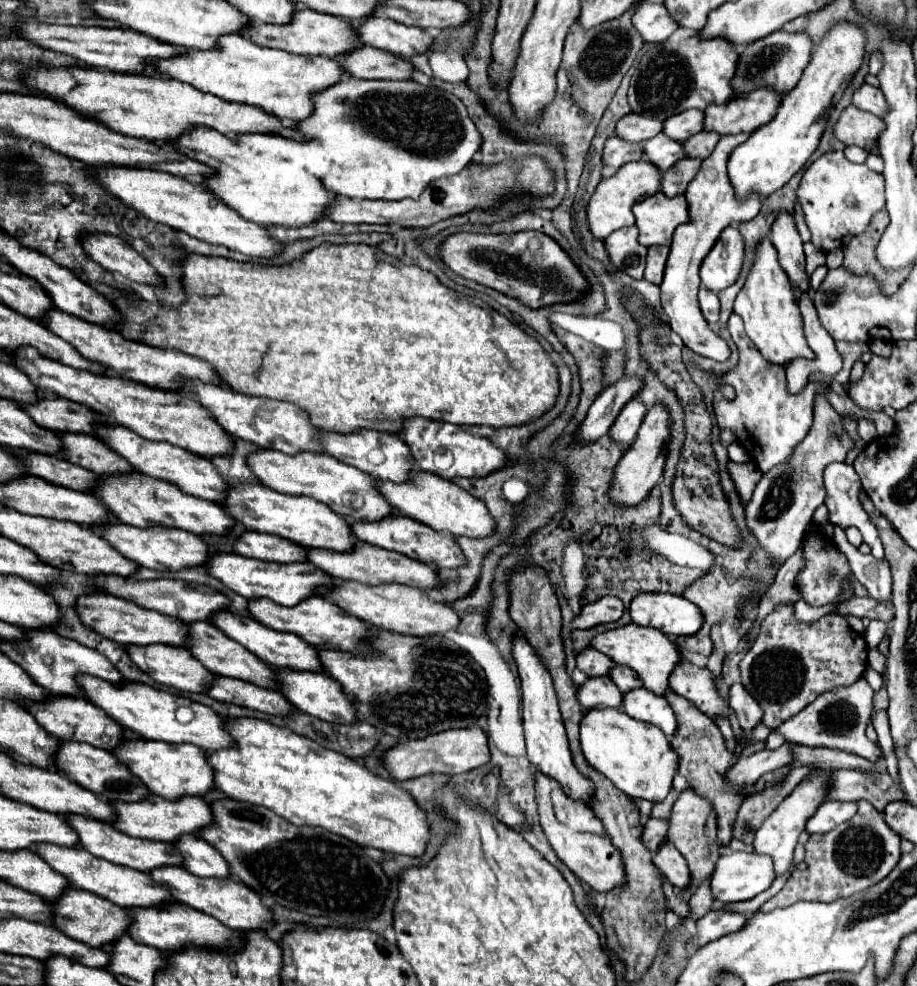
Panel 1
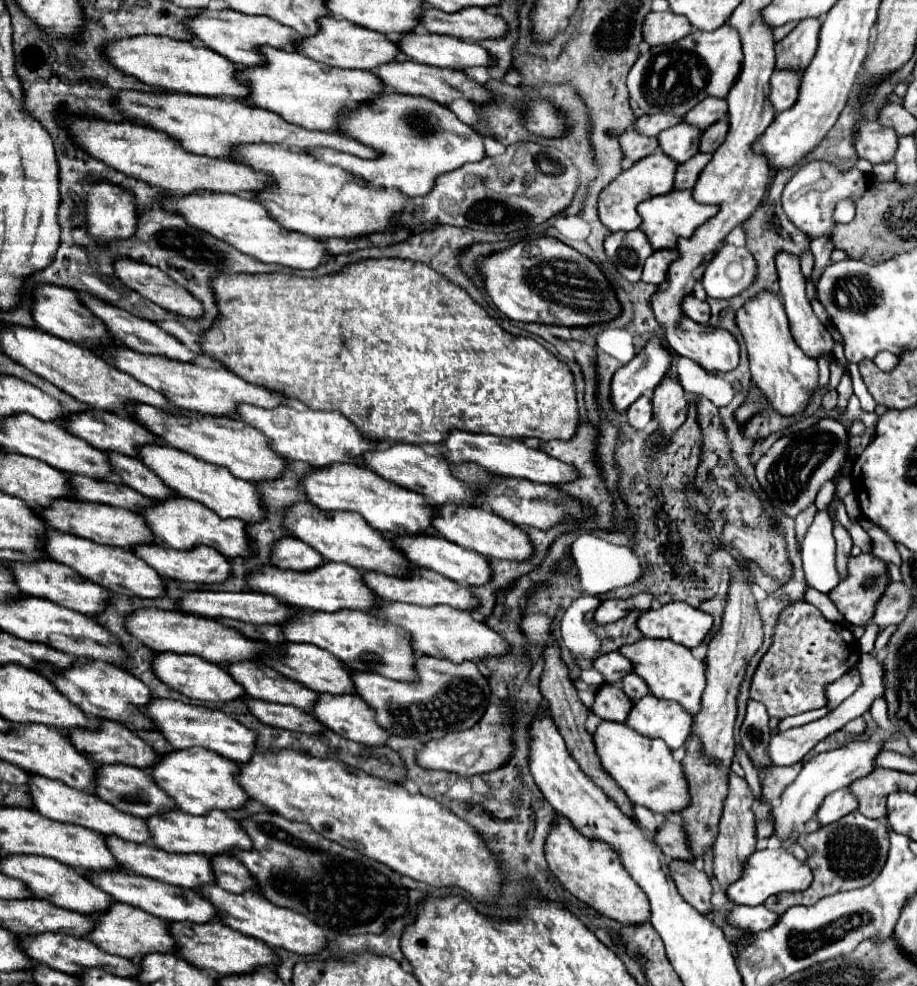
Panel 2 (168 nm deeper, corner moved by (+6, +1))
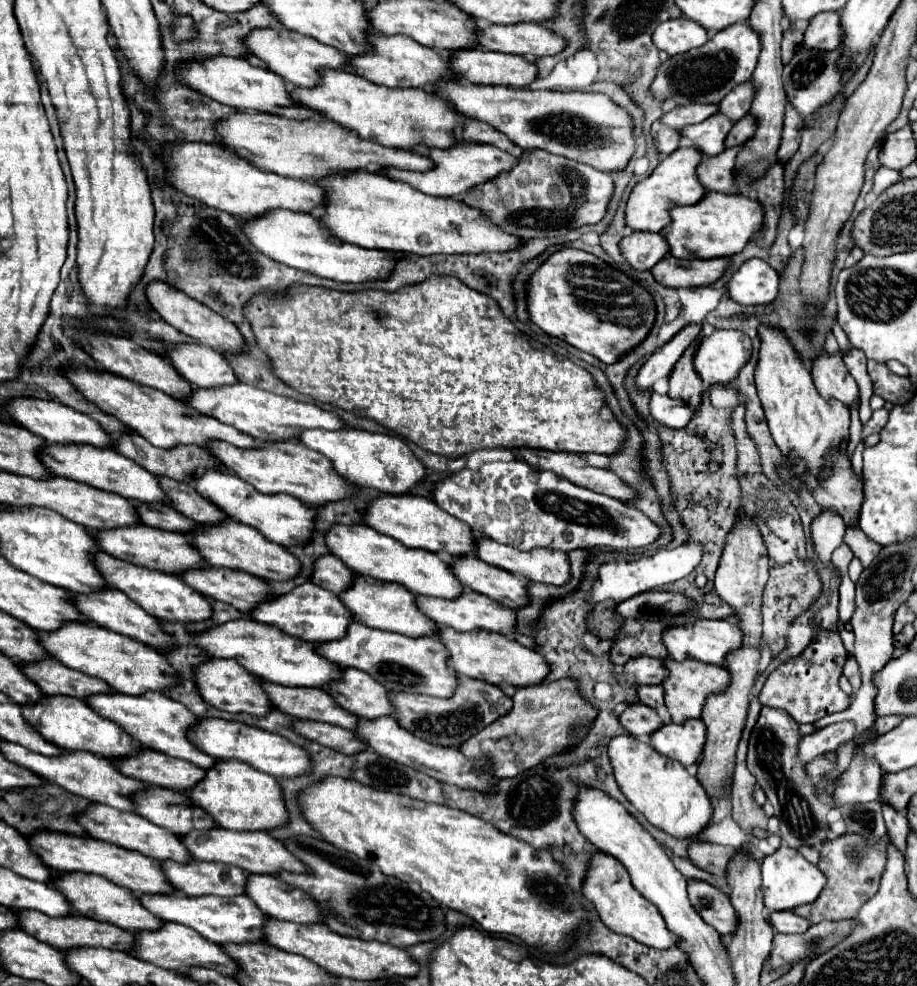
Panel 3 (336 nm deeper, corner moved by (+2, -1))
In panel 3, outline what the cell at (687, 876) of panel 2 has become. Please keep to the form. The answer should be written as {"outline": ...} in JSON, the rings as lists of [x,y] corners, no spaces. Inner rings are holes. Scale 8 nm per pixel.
{"outline":[[[687,880],[687,892],[693,908],[699,912],[699,916],[713,926],[721,936],[727,936],[735,932],[737,928],[737,916],[731,908],[731,902],[727,900],[727,894],[715,886],[711,886],[705,880]]]}

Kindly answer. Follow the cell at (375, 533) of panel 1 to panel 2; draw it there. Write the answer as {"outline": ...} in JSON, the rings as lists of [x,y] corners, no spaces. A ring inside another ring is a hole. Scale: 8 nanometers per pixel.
{"outline":[[[423,534],[423,538],[393,538],[393,540],[397,546],[403,546],[403,550],[407,550],[407,558],[411,558],[415,566],[423,566],[427,570],[443,574],[449,580],[471,584],[471,586],[483,586],[493,576],[493,570],[487,558],[471,550],[463,550],[461,546],[455,546],[437,534]]]}

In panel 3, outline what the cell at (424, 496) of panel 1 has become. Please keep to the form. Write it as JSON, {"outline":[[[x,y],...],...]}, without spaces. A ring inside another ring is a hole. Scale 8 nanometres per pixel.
{"outline":[[[477,538],[475,556],[487,564],[499,566],[533,582],[547,582],[559,586],[569,580],[567,554],[551,552],[551,548],[535,548],[535,552],[523,552],[507,548],[503,544],[495,544],[495,540]]]}

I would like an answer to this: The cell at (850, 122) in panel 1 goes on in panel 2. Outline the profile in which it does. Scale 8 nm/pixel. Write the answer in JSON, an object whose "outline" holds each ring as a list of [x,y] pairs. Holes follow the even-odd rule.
{"outline":[[[863,122],[857,132],[853,132],[855,150],[859,158],[873,164],[891,162],[899,146],[899,136],[895,130],[881,126],[879,122]]]}

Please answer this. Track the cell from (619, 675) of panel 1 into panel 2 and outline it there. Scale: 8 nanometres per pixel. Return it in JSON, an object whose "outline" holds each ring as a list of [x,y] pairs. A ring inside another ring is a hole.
{"outline":[[[627,674],[627,678],[623,678],[623,692],[633,700],[641,700],[643,696],[649,694],[649,686],[637,676],[637,674]]]}

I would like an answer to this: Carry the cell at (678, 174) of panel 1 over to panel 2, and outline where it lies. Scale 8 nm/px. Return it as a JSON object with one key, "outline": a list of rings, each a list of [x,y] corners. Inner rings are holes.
{"outline":[[[699,152],[699,154],[695,154],[695,158],[679,164],[679,170],[675,174],[675,188],[679,188],[679,190],[693,188],[695,182],[697,182],[697,178],[699,178],[699,174],[711,162],[711,158],[713,158],[711,154]]]}

